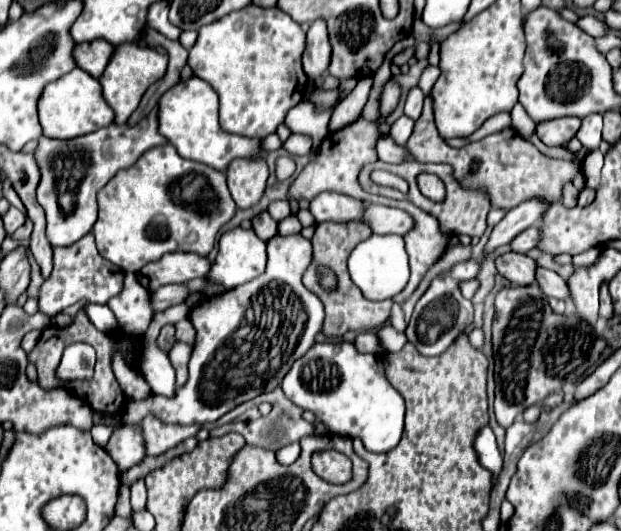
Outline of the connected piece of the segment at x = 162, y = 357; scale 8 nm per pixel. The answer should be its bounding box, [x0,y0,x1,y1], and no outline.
[140,303,188,397]

